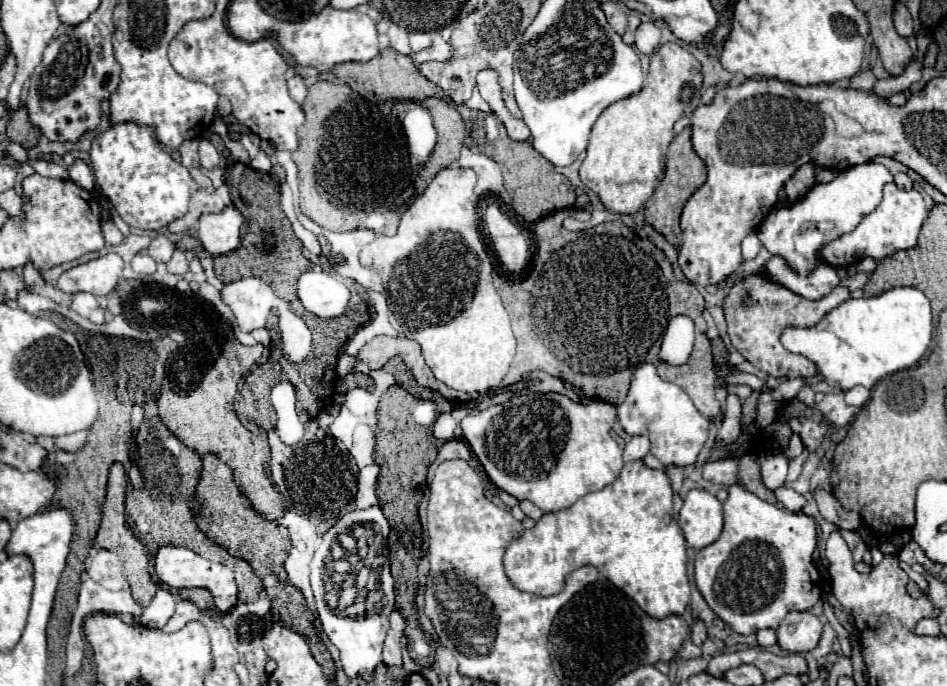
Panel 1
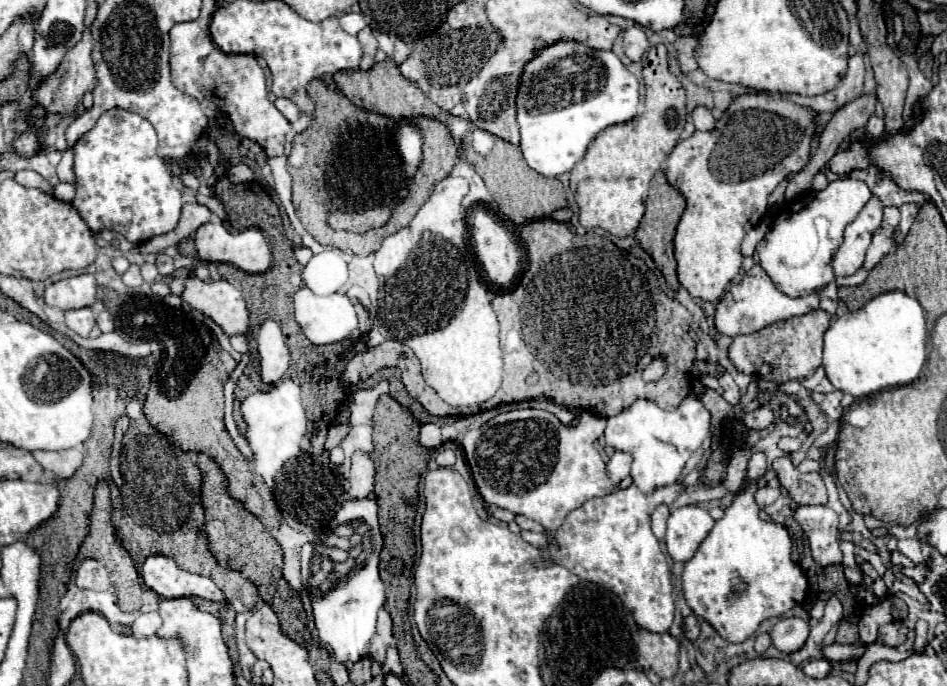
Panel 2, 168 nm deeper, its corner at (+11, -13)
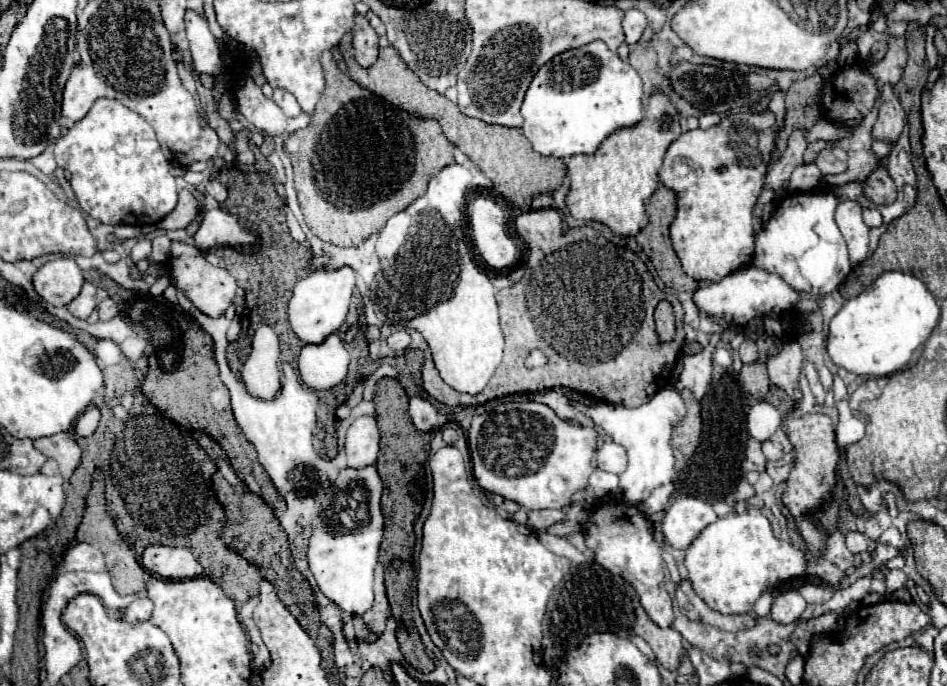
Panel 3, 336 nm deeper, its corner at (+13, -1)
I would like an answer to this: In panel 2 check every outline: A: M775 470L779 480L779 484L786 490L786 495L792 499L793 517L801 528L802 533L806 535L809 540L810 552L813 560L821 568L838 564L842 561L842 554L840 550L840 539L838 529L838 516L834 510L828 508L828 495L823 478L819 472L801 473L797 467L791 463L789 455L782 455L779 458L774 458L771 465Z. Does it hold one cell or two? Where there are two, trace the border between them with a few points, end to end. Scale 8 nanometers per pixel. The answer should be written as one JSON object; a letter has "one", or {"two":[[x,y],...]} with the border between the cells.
{"A":{"two":[[826,505],[798,504],[795,506]]}}

